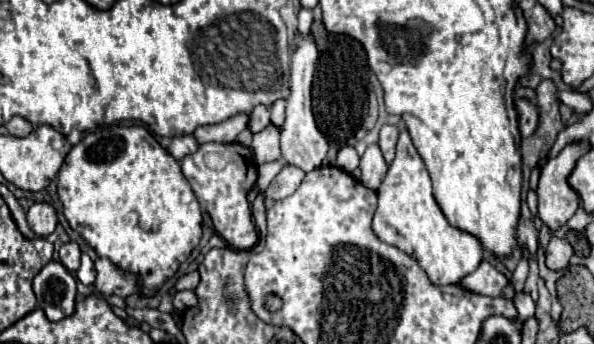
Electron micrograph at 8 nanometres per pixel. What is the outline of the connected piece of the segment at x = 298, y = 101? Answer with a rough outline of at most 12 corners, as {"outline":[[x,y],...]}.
{"outline":[[294,32],[286,122],[280,132],[288,164],[312,172],[328,140],[312,114],[318,48]]}

